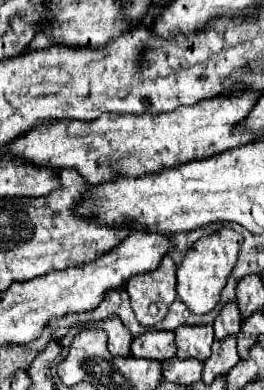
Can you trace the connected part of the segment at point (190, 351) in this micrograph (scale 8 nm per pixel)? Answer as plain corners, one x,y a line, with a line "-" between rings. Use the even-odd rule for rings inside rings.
184,325
176,333
176,355
180,359
206,361
210,355
210,345
214,341
212,325

